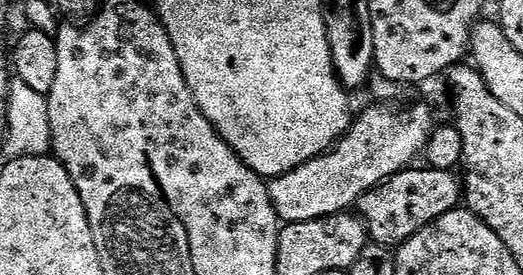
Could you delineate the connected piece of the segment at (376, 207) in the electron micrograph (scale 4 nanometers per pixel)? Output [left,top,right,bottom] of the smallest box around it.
[357,169,461,248]

